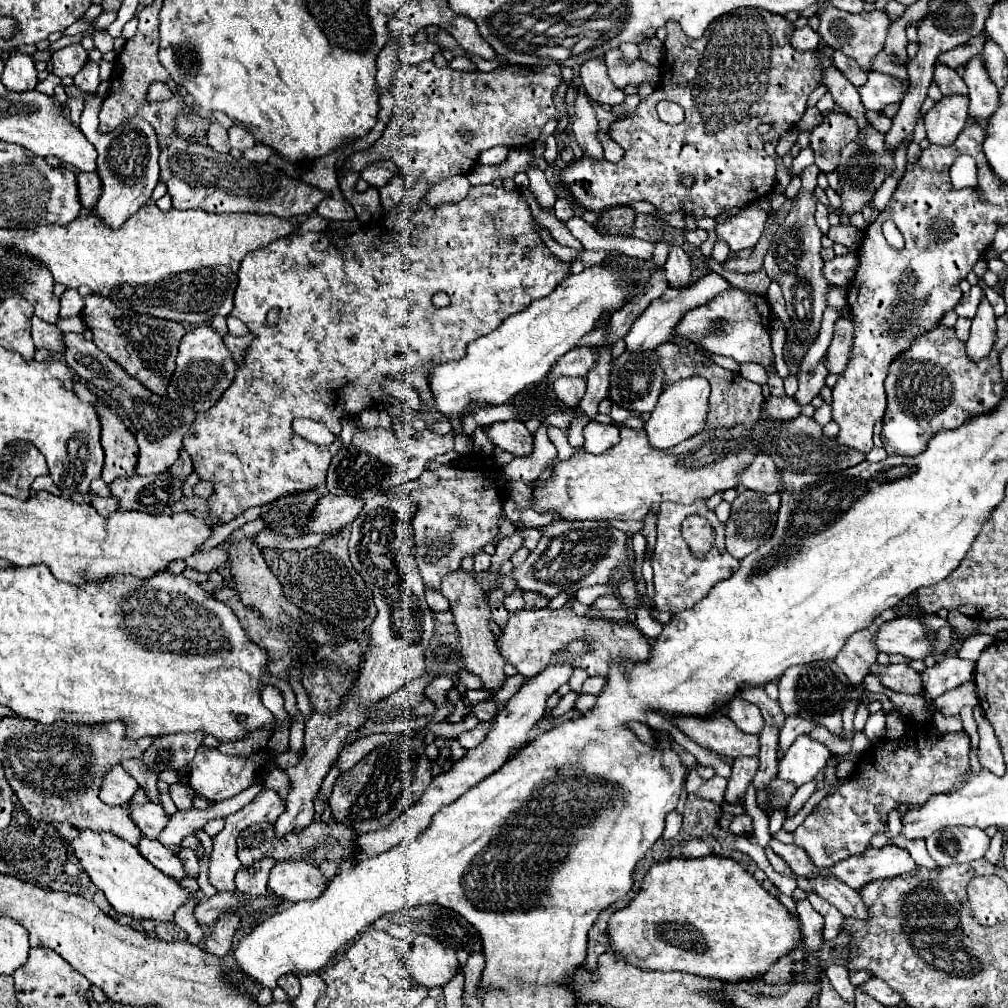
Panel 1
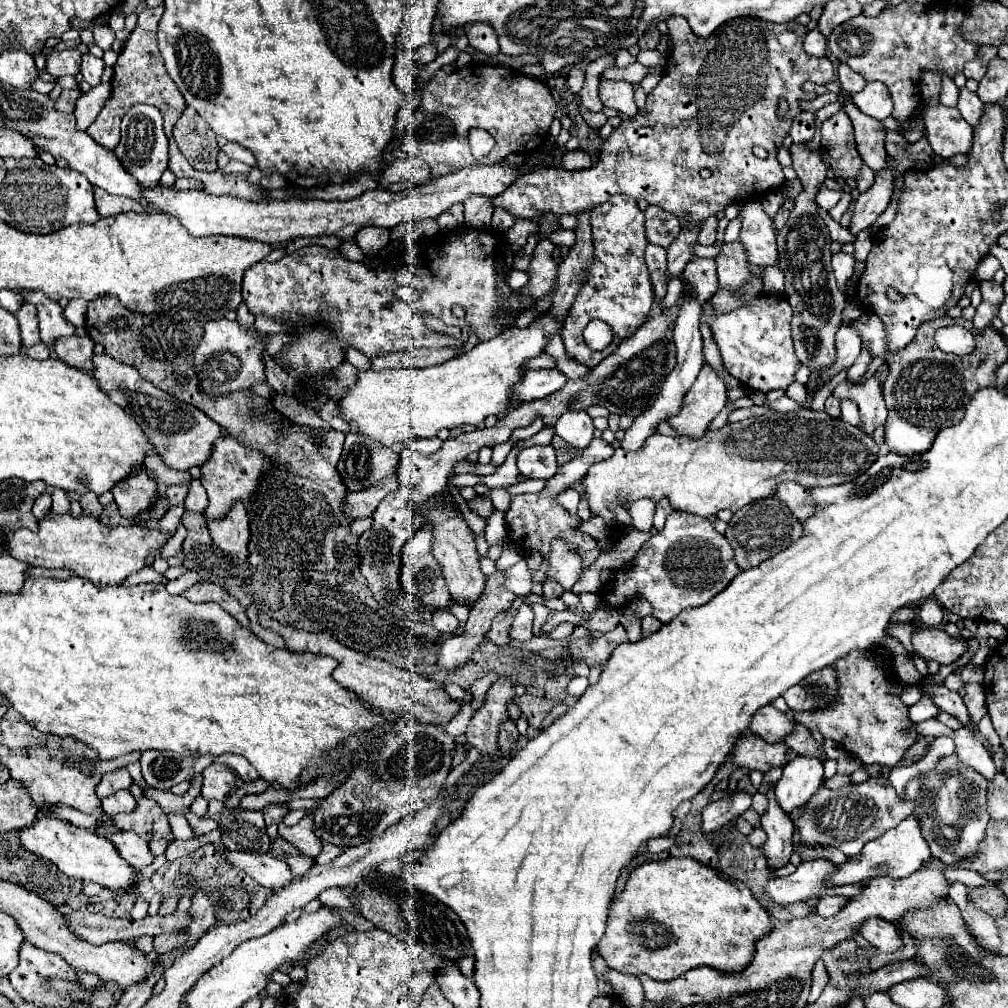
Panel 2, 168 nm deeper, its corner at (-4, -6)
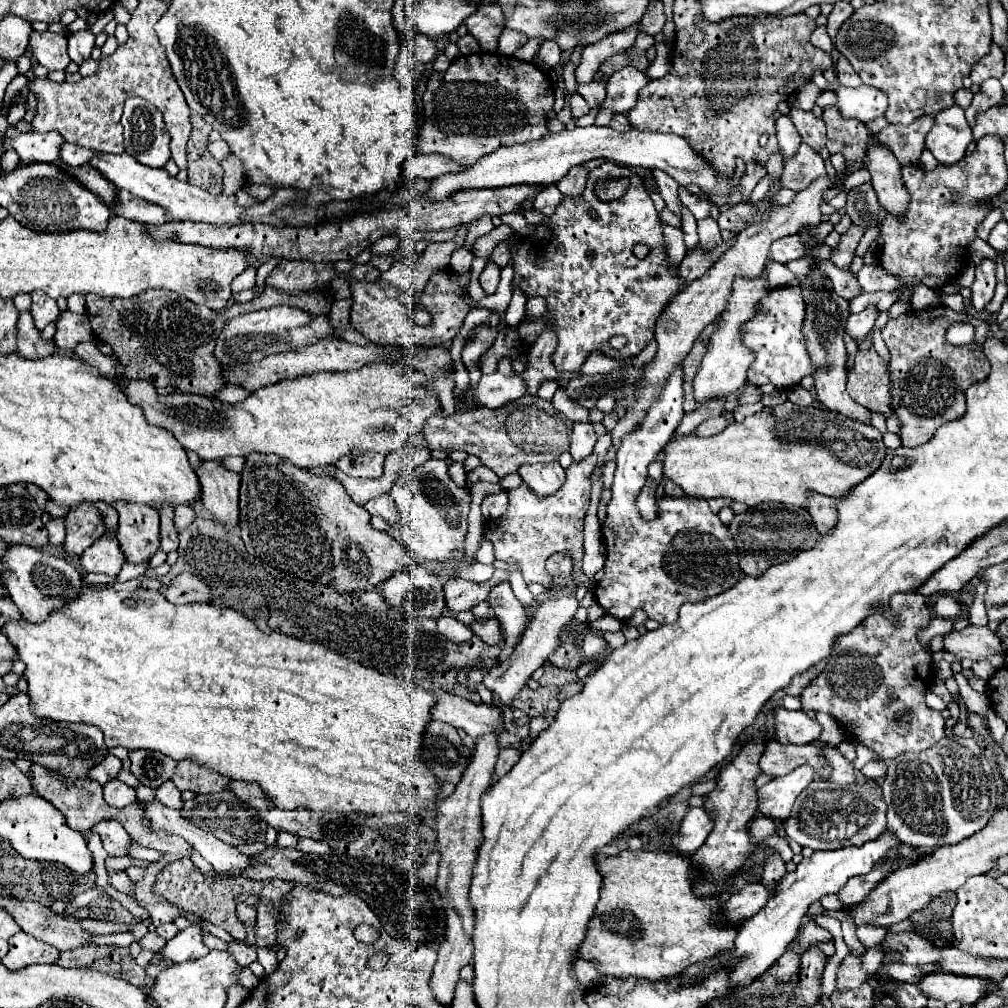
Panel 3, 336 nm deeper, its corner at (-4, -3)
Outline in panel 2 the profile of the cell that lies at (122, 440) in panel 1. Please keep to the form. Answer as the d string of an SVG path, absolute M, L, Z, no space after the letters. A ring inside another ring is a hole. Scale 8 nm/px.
M138 471L130 479L118 483L112 493L120 515L126 519L136 519L142 515L142 511L150 509L150 503L154 503L158 489L156 481L146 471Z

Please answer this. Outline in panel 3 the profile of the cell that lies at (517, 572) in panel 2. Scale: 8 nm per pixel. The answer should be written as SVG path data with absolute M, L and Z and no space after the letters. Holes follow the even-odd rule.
M496 570L490 582L484 584L476 584L476 582L466 582L462 578L454 578L448 580L444 584L444 592L446 592L446 606L454 612L458 610L470 610L472 606L476 606L482 600L488 600L490 592L494 586L498 586L500 582L508 580L510 570Z

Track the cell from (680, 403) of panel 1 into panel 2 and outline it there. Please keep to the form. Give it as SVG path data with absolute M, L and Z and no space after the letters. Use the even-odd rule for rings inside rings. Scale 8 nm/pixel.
M704 361L696 381L684 397L680 413L670 419L670 425L674 425L680 435L702 437L708 429L708 423L724 409L728 389L728 383L720 379L718 373Z

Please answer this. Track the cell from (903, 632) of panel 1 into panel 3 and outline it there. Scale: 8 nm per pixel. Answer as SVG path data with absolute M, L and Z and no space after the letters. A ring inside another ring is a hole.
M966 626L964 630L948 632L942 640L944 650L954 654L956 658L984 660L990 654L1004 652L1004 646L996 632L988 630L988 626Z

